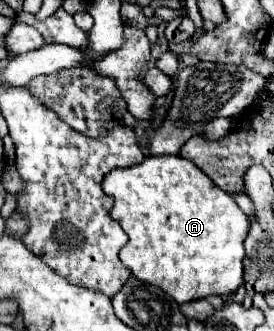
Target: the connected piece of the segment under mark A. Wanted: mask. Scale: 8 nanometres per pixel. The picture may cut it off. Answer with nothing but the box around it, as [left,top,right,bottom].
[102,156,250,304]

